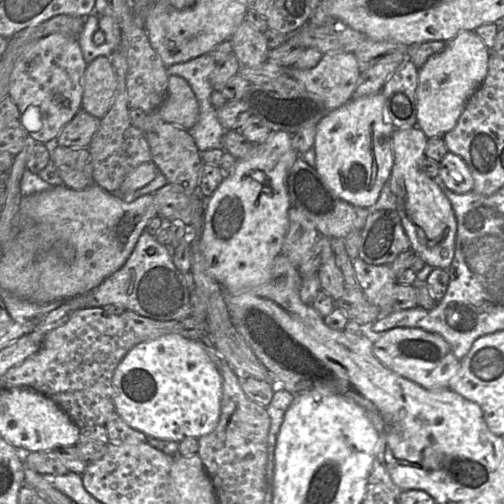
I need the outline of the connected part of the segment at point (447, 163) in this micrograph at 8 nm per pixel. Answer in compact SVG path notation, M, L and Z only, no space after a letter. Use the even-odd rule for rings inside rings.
M448 151L439 162L439 170L442 181L454 193L464 194L473 190L473 177L460 156Z

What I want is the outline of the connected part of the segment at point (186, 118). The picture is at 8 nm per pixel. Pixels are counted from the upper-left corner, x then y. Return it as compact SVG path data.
M169 76L167 96L157 113L163 121L187 131L198 122L199 102L185 79Z

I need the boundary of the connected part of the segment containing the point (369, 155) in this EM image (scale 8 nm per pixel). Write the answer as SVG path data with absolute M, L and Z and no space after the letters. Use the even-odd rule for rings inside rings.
M381 91L352 99L340 108L327 112L316 125L316 129L313 146L316 154L315 169L322 180L342 200L362 208L372 207L378 200L381 189L388 182L394 164L392 136L395 127L387 119Z

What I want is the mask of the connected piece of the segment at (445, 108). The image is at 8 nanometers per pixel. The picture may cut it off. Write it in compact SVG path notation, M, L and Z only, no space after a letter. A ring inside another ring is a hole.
M461 31L445 48L432 55L418 74L417 126L427 138L442 137L452 130L470 97L480 87L488 71L490 49L475 31Z

